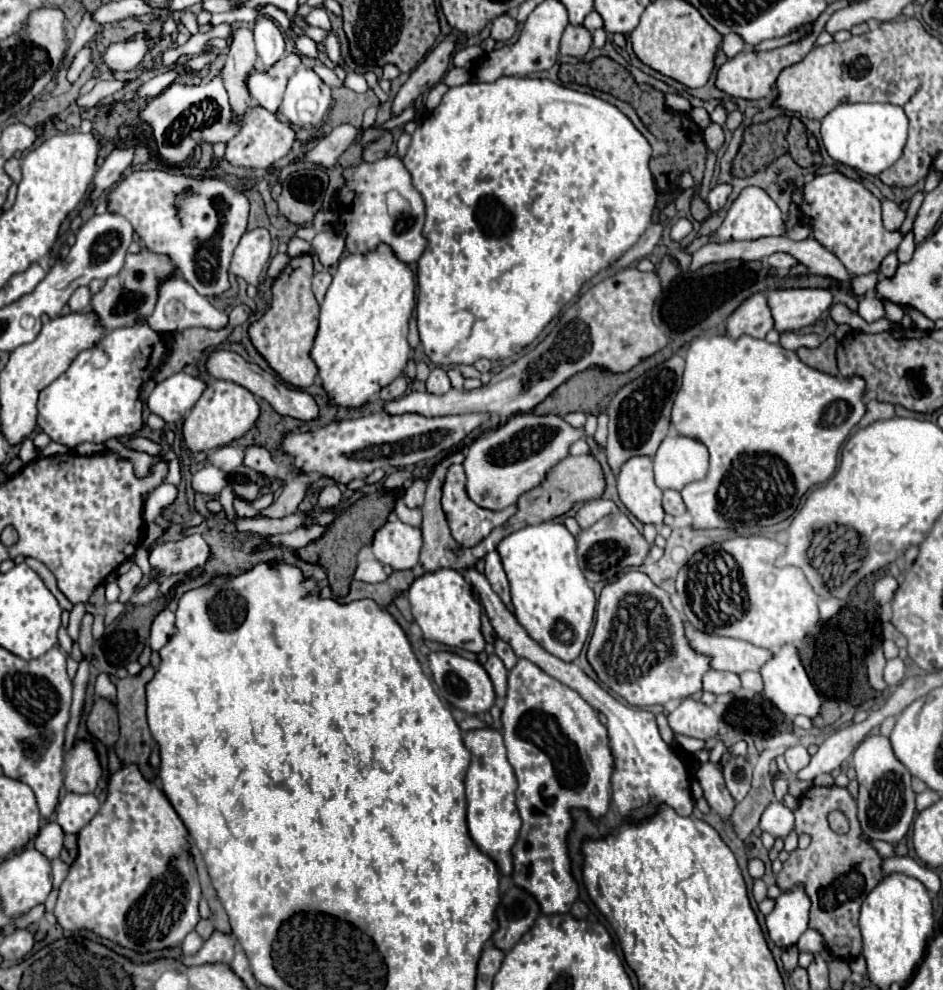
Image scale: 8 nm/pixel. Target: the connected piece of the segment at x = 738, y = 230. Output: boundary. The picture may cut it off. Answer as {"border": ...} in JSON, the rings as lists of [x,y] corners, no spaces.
{"border":[[[746,187],[742,189],[742,193],[734,199],[734,203],[730,205],[726,219],[722,223],[722,227],[718,229],[718,233],[714,237],[702,237],[692,241],[692,245],[688,247],[690,253],[694,253],[700,245],[708,243],[708,241],[730,241],[730,239],[758,239],[758,237],[768,237],[768,235],[782,235],[784,233],[784,221],[782,221],[782,213],[778,209],[778,205],[770,199],[770,195],[760,189],[760,187]]]}

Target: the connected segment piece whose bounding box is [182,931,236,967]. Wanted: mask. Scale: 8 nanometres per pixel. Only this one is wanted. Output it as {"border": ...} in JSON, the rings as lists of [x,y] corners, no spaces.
{"border":[[[214,931],[214,935],[204,943],[204,947],[192,955],[192,957],[182,957],[182,965],[186,967],[196,967],[196,965],[206,965],[206,963],[224,963],[230,965],[234,959],[234,945],[236,941],[230,935],[222,935]]]}

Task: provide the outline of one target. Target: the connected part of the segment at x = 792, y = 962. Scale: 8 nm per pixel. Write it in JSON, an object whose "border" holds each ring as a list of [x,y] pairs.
{"border":[[[794,945],[794,947],[786,949],[786,951],[784,951],[784,955],[782,955],[782,961],[784,961],[786,971],[790,973],[790,971],[792,971],[792,969],[798,965],[798,947]]]}

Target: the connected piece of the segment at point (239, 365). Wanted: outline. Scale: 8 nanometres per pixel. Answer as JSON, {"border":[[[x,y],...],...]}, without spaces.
{"border":[[[214,351],[214,353],[210,353],[206,367],[208,367],[208,373],[212,373],[216,379],[228,379],[232,383],[238,383],[238,385],[246,387],[250,393],[266,399],[272,405],[272,409],[276,409],[276,413],[280,413],[280,415],[290,415],[290,417],[296,417],[300,421],[310,421],[310,419],[318,417],[318,407],[316,407],[312,395],[308,395],[304,391],[298,391],[298,389],[290,389],[288,385],[280,383],[270,373],[262,371],[258,365],[244,361],[240,355],[232,353],[232,351]]]}

